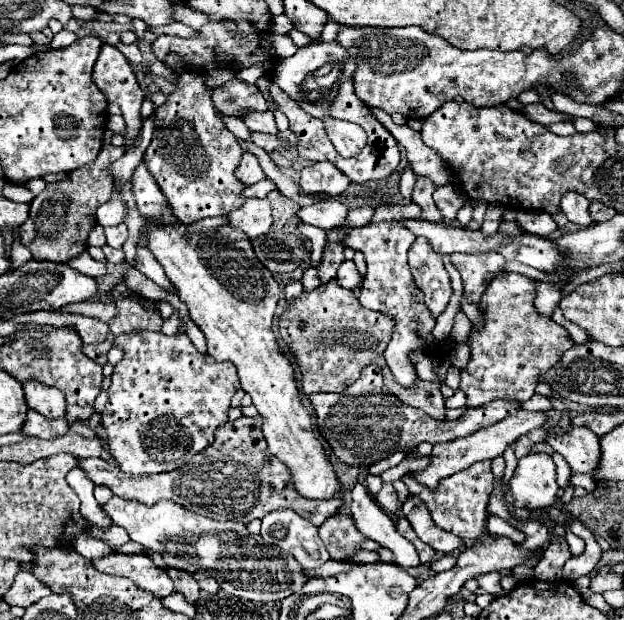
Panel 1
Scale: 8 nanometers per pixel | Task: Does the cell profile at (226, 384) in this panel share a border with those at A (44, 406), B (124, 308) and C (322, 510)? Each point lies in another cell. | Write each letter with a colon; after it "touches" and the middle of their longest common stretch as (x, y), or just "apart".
A: apart
B: touches (149, 330)
C: touches (175, 467)

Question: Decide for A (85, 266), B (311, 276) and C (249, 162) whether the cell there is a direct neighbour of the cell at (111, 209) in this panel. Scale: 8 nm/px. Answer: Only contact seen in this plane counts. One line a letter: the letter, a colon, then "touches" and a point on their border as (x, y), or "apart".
A: apart
B: apart
C: apart

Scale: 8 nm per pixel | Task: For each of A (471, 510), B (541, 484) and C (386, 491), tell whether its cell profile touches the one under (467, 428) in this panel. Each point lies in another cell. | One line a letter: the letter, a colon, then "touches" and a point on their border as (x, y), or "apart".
A: apart
B: apart
C: apart

